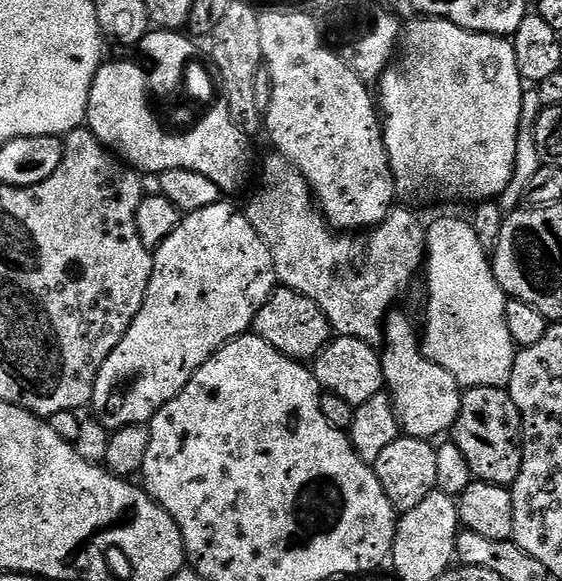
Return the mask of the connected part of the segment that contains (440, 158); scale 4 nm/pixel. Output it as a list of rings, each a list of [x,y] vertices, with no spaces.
[[[424,16],[422,19],[415,19],[411,26],[406,26],[405,32],[401,37],[401,48],[398,50],[397,56],[390,65],[387,66],[385,72],[383,72],[382,77],[379,78],[377,82],[377,88],[379,88],[379,93],[377,89],[377,105],[381,110],[381,124],[383,127],[383,142],[387,148],[387,158],[391,164],[391,174],[395,180],[395,191],[400,198],[403,197],[416,197],[419,201],[455,201],[460,197],[463,201],[471,201],[470,203],[478,203],[481,201],[493,201],[498,199],[502,193],[505,191],[510,183],[510,179],[513,177],[514,171],[514,159],[517,156],[517,139],[519,137],[519,121],[522,119],[522,99],[525,90],[525,82],[523,76],[517,71],[517,55],[515,54],[514,44],[506,37],[495,37],[492,33],[474,33],[468,29],[462,29],[457,27],[451,21],[441,21],[437,17]]]

